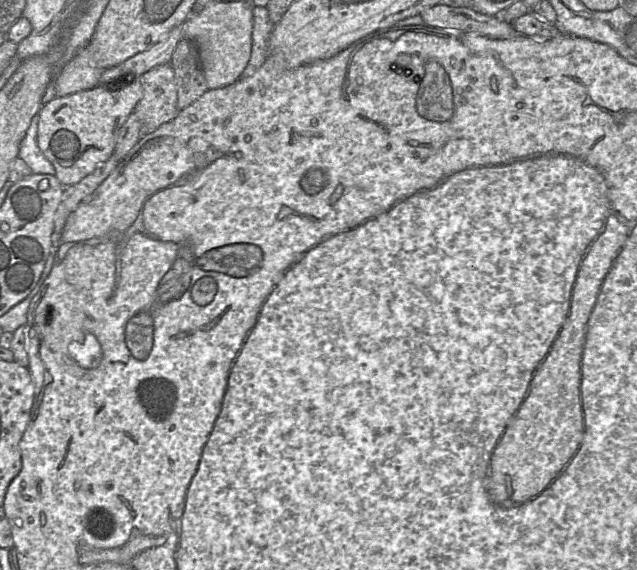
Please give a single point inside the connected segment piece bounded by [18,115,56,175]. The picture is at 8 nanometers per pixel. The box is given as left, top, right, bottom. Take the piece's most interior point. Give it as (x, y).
(29, 151)

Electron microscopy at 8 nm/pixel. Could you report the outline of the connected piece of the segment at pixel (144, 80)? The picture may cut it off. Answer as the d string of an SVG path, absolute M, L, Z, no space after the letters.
M170 64L158 65L139 77L142 97L133 113L141 123L141 133L149 133L171 121L179 112L174 71Z

